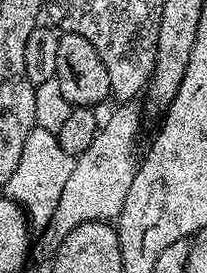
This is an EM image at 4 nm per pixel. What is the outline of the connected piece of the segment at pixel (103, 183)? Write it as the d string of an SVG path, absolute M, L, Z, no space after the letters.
M119 104L107 118L107 123L100 125L95 131L93 144L85 148L83 154L75 160L73 172L65 189L61 191L61 200L57 204L57 212L53 212L51 222L41 232L43 246L47 252L54 251L61 240L73 228L86 222L111 222L118 219L121 208L125 204L125 196L129 193L129 184L133 184L133 176L137 169L135 145L139 142L139 110L135 104Z

